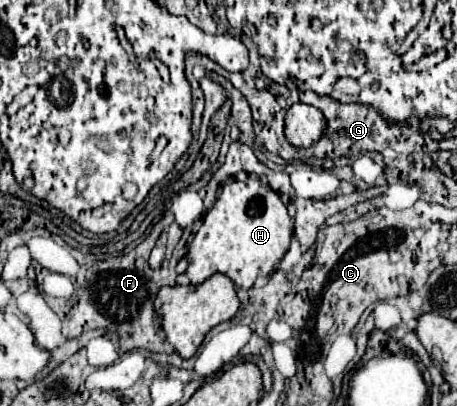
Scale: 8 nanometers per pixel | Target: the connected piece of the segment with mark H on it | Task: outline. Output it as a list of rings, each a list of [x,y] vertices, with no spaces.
[[[252,176],[248,180],[234,180],[222,186],[214,206],[206,212],[200,230],[188,246],[186,276],[192,284],[202,284],[212,274],[226,274],[238,288],[250,288],[258,276],[274,272],[290,246],[294,220],[288,216],[280,196]]]

